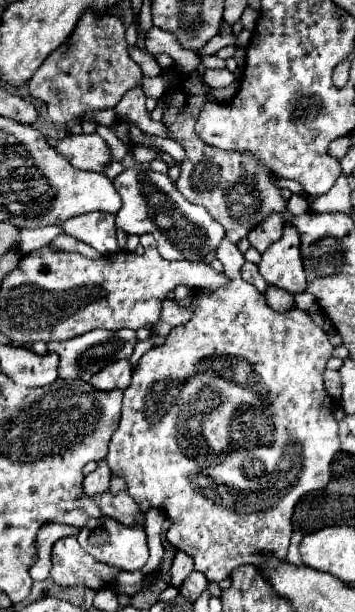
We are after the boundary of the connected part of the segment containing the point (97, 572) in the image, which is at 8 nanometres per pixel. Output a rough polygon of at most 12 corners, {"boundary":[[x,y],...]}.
{"boundary":[[76,537],[52,549],[56,585],[110,587],[122,569],[90,557]]}

